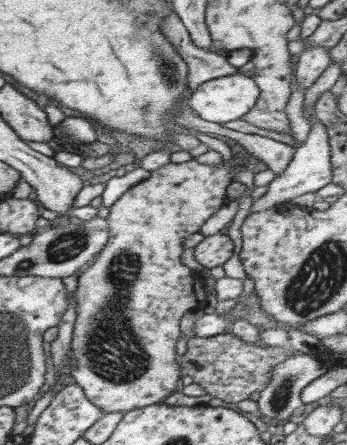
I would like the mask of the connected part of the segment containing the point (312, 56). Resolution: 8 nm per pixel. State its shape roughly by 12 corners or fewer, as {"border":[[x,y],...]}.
{"border":[[307,47],[295,63],[299,87],[309,89],[331,64],[329,48]]}

